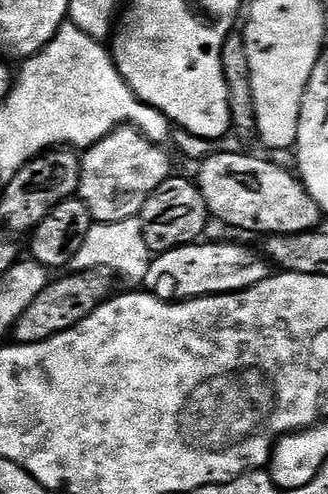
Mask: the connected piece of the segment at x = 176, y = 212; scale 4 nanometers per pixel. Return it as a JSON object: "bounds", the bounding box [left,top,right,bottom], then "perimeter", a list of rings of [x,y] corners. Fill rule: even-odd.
{"bounds":[139,174,210,254],"perimeter":[[[173,174],[169,176],[154,194],[142,206],[139,217],[142,222],[142,234],[146,238],[148,251],[153,254],[169,252],[187,244],[195,244],[208,228],[210,213],[206,206],[206,198],[202,198],[199,183],[195,179],[187,180],[184,176]]]}

